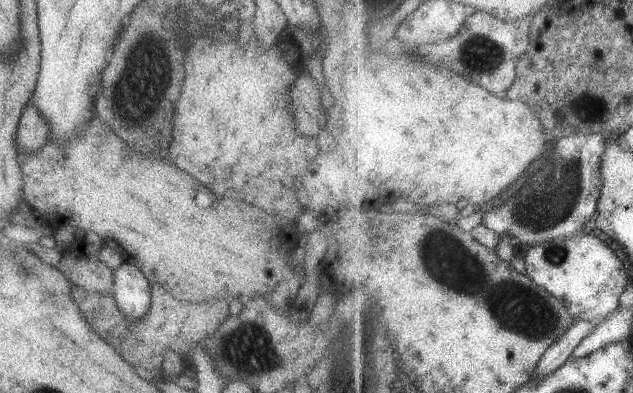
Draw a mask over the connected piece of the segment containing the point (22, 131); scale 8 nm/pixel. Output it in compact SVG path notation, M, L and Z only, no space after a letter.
M27 105L20 116L16 130L17 153L40 149L49 140L49 129L39 111Z

